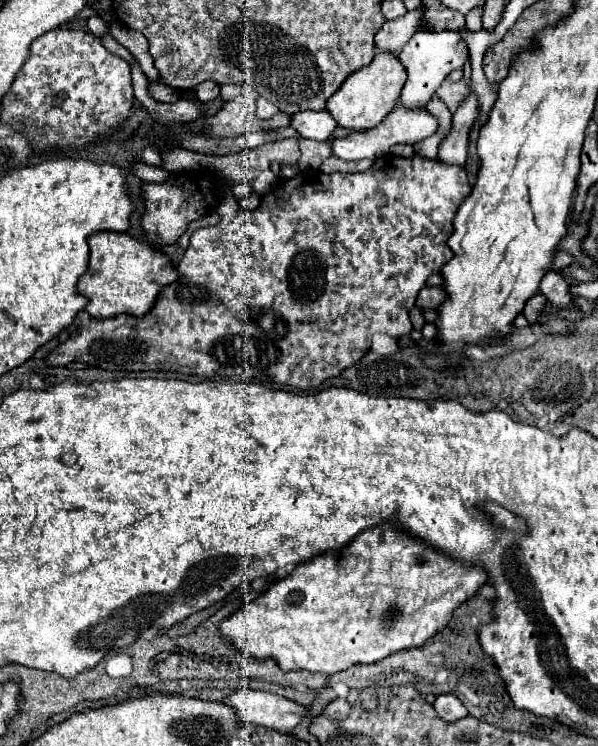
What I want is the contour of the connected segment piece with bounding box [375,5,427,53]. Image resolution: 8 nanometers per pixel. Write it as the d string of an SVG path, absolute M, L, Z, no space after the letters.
M419 5L417 9L407 11L403 17L399 17L395 21L385 21L385 25L375 35L377 47L381 51L399 53L403 49L403 45L411 39L411 35L415 35L419 25L423 23L425 11L427 11L425 5Z

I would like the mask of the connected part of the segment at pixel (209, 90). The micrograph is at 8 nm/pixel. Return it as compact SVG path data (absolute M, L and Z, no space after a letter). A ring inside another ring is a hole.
M203 81L195 91L197 91L197 97L201 101L211 101L211 99L215 99L219 95L219 85L213 83L213 81Z

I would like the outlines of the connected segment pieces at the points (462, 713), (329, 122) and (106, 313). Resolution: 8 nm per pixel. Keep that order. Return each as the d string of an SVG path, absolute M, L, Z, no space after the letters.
M437 695L433 709L435 709L437 717L447 719L447 721L457 721L461 717L467 717L467 709L455 695Z
M303 111L293 117L291 127L295 127L305 139L327 141L337 129L337 121L327 111Z
M103 231L93 233L87 241L91 249L91 261L87 273L79 279L77 287L89 297L85 311L93 317L109 319L121 313L137 317L147 315L155 307L163 287L179 279L179 273L165 251L157 251L127 233Z

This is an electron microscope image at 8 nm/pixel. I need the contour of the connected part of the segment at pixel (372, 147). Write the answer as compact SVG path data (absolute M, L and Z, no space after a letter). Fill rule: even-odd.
M399 105L393 107L393 113L387 115L379 127L373 127L365 133L353 133L343 139L331 139L331 155L343 161L361 161L361 159L371 159L377 161L383 155L389 155L389 147L397 143L417 143L425 137L431 137L437 129L437 121L423 109L423 111L403 111Z

